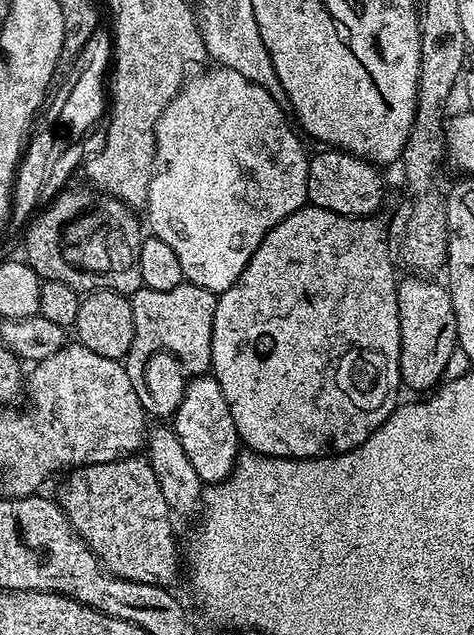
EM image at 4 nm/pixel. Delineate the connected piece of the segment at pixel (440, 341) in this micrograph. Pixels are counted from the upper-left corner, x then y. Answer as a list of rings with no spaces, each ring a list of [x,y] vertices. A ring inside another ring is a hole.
[[[409,275],[398,284],[397,286],[397,302],[399,303],[399,331],[401,332],[401,384],[406,390],[408,389],[425,389],[421,391],[432,391],[437,388],[438,385],[442,384],[445,376],[444,368],[447,365],[447,359],[450,358],[451,353],[457,348],[457,331],[458,324],[455,319],[455,307],[451,303],[451,295],[449,294],[448,288],[444,284],[436,285],[436,280],[426,279],[424,277],[418,277],[416,275]]]

